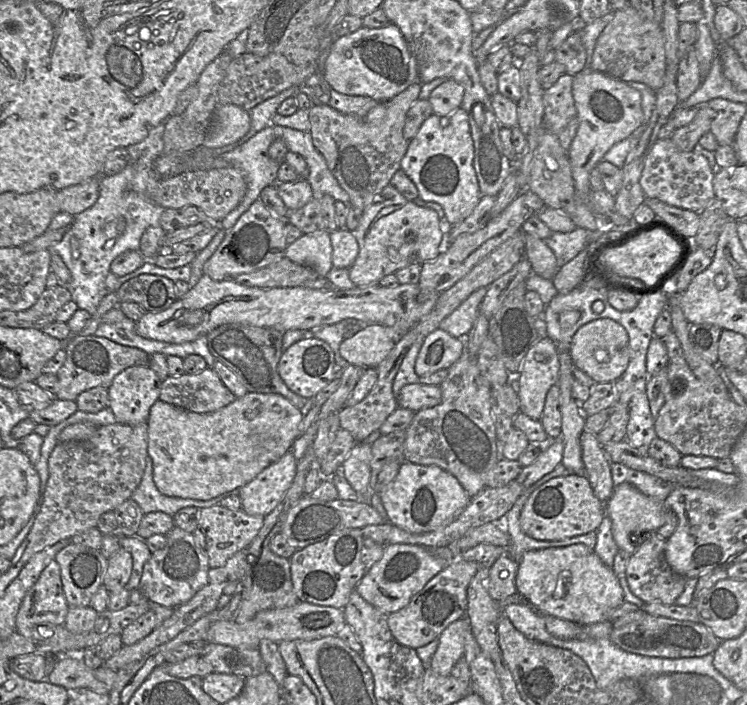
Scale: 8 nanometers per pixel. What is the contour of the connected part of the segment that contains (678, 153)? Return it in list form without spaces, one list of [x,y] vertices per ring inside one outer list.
[[[670,138],[658,139],[646,156],[640,177],[645,197],[655,198],[671,206],[692,210],[699,216],[716,198],[713,188],[715,171],[705,156],[692,151],[682,151]]]

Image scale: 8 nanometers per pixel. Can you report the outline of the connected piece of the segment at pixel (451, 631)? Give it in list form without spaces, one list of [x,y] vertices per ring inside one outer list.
[[[464,616],[442,631],[437,638],[438,647],[428,665],[434,672],[450,675],[452,667],[464,656],[464,641],[470,628],[469,619]]]

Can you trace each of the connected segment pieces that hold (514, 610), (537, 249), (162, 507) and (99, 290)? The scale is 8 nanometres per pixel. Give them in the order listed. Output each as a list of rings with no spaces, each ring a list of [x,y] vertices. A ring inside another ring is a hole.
[[[529,603],[509,604],[502,613],[528,638],[558,647],[558,638],[546,630],[543,614]]]
[[[525,234],[525,258],[531,264],[532,274],[553,280],[558,271],[558,264],[555,254],[544,240]]]
[[[148,455],[140,484],[133,491],[133,499],[144,514],[161,511],[173,517],[182,508],[196,507],[198,509],[209,508],[218,505],[223,499],[231,496],[239,496],[241,488],[236,488],[207,501],[169,497],[162,494],[153,481],[152,459]]]
[[[160,123],[144,140],[126,147],[129,160],[124,169],[115,175],[101,174],[98,177],[100,185],[97,201],[89,209],[74,216],[62,239],[51,248],[52,252],[61,257],[72,276],[71,282],[63,287],[69,290],[78,308],[92,316],[97,312],[101,299],[110,293],[105,286],[105,279],[112,261],[125,251],[139,251],[145,230],[151,226],[160,226],[160,217],[165,209],[152,201],[152,188],[162,178],[155,170],[155,160],[163,154],[164,130],[165,123]],[[119,217],[126,220],[123,231],[117,229]],[[72,237],[80,241],[80,256],[76,259],[70,247]]]

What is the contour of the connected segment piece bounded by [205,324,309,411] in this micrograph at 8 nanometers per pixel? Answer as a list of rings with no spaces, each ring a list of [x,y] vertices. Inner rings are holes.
[[[225,324],[213,329],[205,337],[212,356],[234,372],[248,392],[280,394],[304,411],[309,406],[309,400],[292,392],[278,373],[278,362],[283,353],[283,334],[274,328]]]

